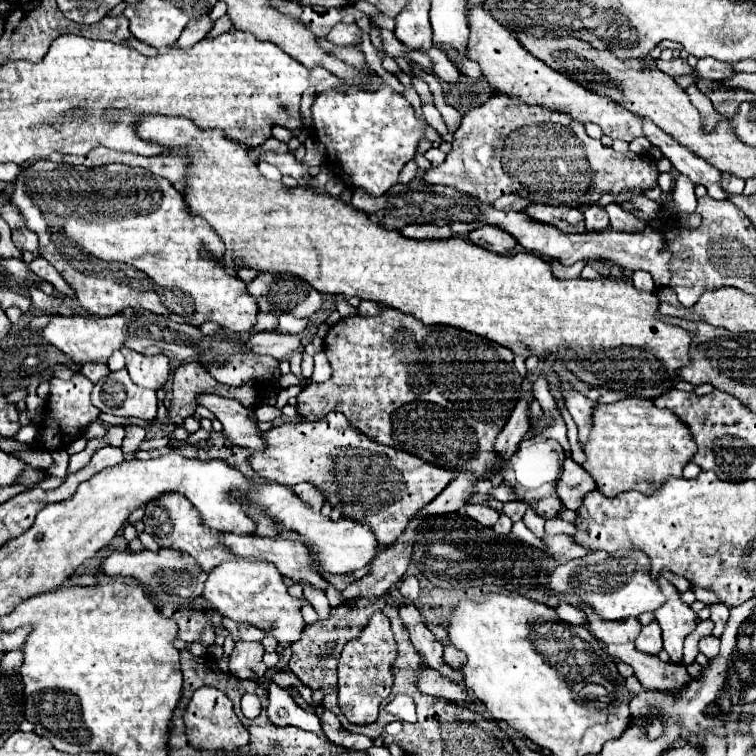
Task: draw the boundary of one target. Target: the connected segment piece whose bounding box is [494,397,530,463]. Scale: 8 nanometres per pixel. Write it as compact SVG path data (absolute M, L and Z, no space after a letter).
M520 399L508 419L508 423L504 425L504 429L498 433L496 441L494 441L494 451L502 457L502 463L506 463L514 451L518 449L518 443L526 437L528 429L530 429L530 421L528 421L528 399Z

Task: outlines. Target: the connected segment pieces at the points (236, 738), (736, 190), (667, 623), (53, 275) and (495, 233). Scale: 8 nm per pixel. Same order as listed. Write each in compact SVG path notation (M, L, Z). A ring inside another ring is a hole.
M202 687L194 693L184 713L184 723L186 723L190 743L206 751L218 751L218 749L232 751L232 749L238 749L240 745L248 745L248 739L250 739L250 733L244 729L244 725L238 721L232 709L232 701L214 687Z
M722 173L721 185L724 187L724 191L728 191L729 194L742 194L745 180L728 173Z
M658 577L660 589L666 595L664 607L654 613L656 621L662 627L664 637L664 649L670 655L672 663L682 663L682 645L686 635L690 635L696 629L696 613L690 609L690 605L680 601L678 589L664 577Z
M44 257L34 259L28 267L30 267L30 271L32 271L34 275L38 275L38 279L52 283L58 293L62 293L62 295L68 295L68 293L70 293L70 287L68 287L68 283L64 281L64 277L62 277Z
M482 227L470 233L470 241L498 255L510 255L516 247L516 239L498 227Z

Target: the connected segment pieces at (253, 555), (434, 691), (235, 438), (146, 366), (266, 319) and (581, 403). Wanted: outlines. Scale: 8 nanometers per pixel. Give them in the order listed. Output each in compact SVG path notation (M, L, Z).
M220 533L220 541L226 543L230 547L230 551L238 557L272 563L284 577L290 577L294 583L300 583L300 585L306 583L306 585L312 585L312 587L316 587L324 593L328 589L328 581L320 575L318 567L314 565L314 559L312 559L312 553L310 553L308 545L304 545L300 541L288 541L288 539L282 539L282 537L268 539L268 537L256 537L256 535L240 537L240 535L232 535L232 533Z
M426 667L420 671L418 675L418 689L426 695L432 697L444 697L452 703L468 703L470 701L470 693L466 693L458 683L450 681L448 677L442 677L438 671Z
M198 395L200 405L208 407L216 419L224 425L224 435L240 447L248 447L254 451L262 451L266 447L262 439L262 431L258 429L258 419L254 409L246 409L234 399L226 399L220 395Z
M120 349L126 357L126 369L134 383L148 389L160 389L166 385L170 367L166 355L136 355L136 351Z
M258 313L258 323L252 329L252 333L258 333L258 331L274 331L276 325L278 325L278 319L272 313Z
M562 383L564 397L566 397L566 407L578 427L578 443L586 443L588 435L590 435L590 427L592 427L592 409L596 407L596 401L590 401L588 397L584 397L578 391L572 391L572 387L568 383Z

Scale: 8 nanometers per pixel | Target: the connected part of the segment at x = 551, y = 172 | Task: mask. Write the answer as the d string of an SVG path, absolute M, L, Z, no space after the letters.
M492 95L488 103L484 105L476 105L472 107L464 117L462 117L462 123L454 135L454 141L452 141L452 151L448 153L446 161L436 167L436 169L428 169L422 179L426 183L432 183L432 185L450 185L450 187L456 187L458 191L464 191L468 195L476 195L478 199L484 199L488 203L496 201L498 197L502 195L508 195L508 193L516 193L520 197L526 197L530 199L532 203L548 203L548 199L552 199L554 203L558 205L568 205L568 207L586 207L586 205L594 205L598 203L598 199L604 195L604 193L610 193L610 195L618 195L618 193L624 193L632 187L640 187L642 191L650 189L656 185L656 179L658 179L658 171L656 171L656 163L652 159L646 159L644 155L636 155L632 151L628 153L616 153L612 147L604 147L598 139L592 139L586 135L586 129L582 123L576 123L572 119L568 119L568 115L560 115L560 111L546 111L544 107L528 107L524 103L516 103L516 99L508 97L508 95Z

